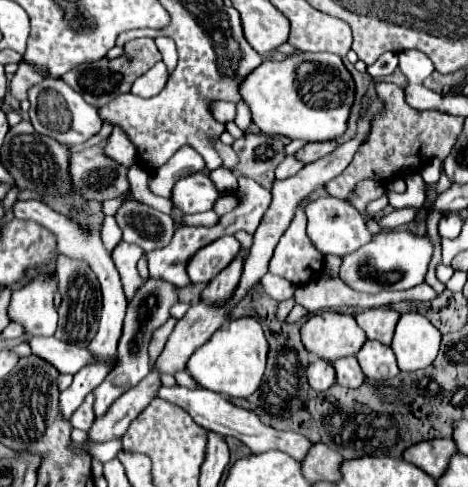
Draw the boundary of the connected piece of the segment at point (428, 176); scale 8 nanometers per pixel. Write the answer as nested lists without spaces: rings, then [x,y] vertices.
[[[438,158],[432,159],[432,163],[428,163],[426,167],[423,167],[420,173],[423,180],[430,185],[434,185],[440,179],[442,165],[443,162]]]

